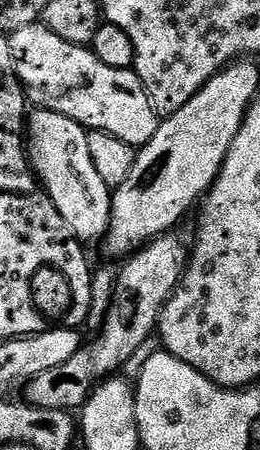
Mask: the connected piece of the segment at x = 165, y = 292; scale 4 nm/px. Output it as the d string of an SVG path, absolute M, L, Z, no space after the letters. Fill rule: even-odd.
M177 232L162 234L159 238L154 238L151 242L146 242L140 250L136 251L128 259L125 267L116 273L115 283L113 285L113 299L109 305L109 310L105 313L105 323L96 331L97 339L94 342L86 341L81 349L67 360L67 364L59 364L59 368L50 368L39 376L30 378L24 387L24 401L31 406L39 408L55 408L56 410L67 410L70 412L80 411L85 405L85 401L91 396L91 392L100 382L106 378L116 375L123 371L127 360L134 355L134 351L142 346L143 340L147 340L155 334L161 321L161 313L167 304L173 291L177 289L181 278L185 275L185 268L189 261L190 251L187 249L187 242L177 235Z

